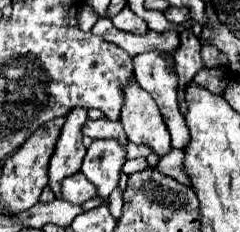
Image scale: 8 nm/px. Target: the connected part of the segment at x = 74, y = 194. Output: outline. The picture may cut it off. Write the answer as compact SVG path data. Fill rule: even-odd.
M77 172L63 180L63 200L71 204L83 204L85 200L91 200L97 196L97 188L85 178L85 174Z

